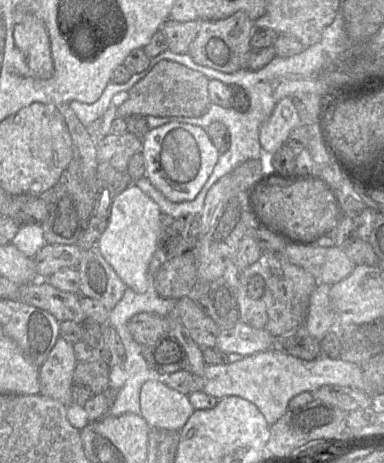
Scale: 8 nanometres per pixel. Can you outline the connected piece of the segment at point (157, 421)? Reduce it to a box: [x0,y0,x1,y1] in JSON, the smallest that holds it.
[140,379,194,432]

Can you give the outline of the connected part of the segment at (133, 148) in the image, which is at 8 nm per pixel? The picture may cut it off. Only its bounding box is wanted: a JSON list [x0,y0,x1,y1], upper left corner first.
[97,132,142,172]

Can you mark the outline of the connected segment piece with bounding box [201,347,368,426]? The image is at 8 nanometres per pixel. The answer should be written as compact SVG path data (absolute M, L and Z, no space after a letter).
M279 347L246 356L225 365L206 365L202 377L202 391L216 399L237 396L253 403L263 414L268 425L276 423L288 410L289 401L303 393L337 385L368 391L361 365L320 355L312 361L293 357Z

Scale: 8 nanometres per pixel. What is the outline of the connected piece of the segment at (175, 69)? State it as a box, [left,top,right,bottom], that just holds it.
[116,60,212,118]

